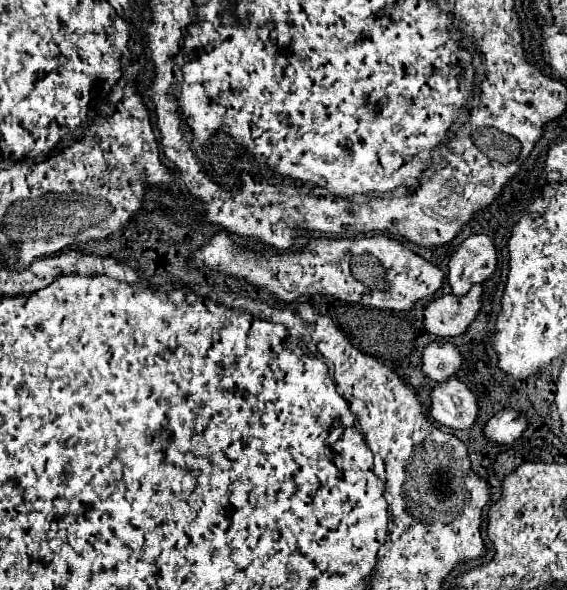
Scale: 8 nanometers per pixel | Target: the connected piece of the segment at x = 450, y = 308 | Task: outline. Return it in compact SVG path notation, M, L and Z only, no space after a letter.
M477 283L467 295L441 295L427 301L423 309L423 325L429 333L439 337L455 337L467 331L469 323L477 317L481 307L483 287Z

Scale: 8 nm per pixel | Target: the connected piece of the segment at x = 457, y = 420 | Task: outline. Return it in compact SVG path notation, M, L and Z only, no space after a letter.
M449 377L431 389L429 415L449 429L469 429L477 419L477 397L457 377Z

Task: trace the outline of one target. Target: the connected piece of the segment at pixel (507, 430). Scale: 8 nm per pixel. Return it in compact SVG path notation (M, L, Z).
M505 409L495 413L483 427L483 435L487 441L493 443L513 443L521 437L521 433L527 427L527 419L513 409Z

